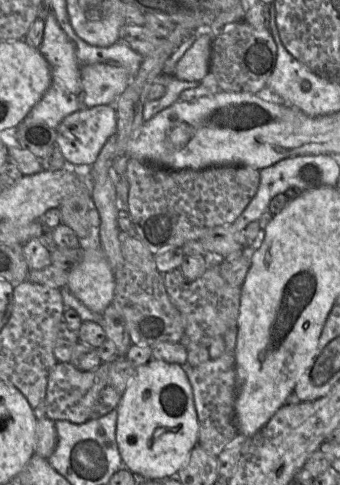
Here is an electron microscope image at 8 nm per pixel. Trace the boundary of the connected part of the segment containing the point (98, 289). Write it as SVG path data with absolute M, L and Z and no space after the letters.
M90 226L90 234L79 239L83 251L81 260L68 270L66 287L91 311L103 314L105 309L113 302L115 282L109 262L102 250L99 240L99 228Z

